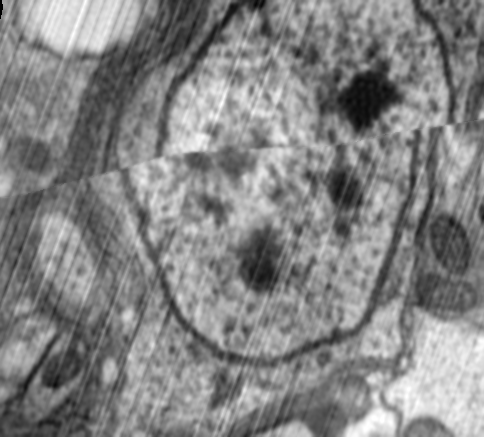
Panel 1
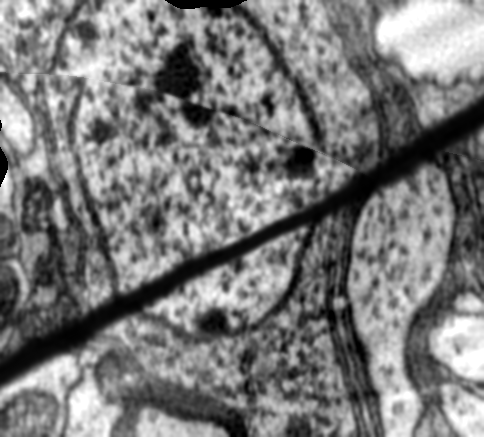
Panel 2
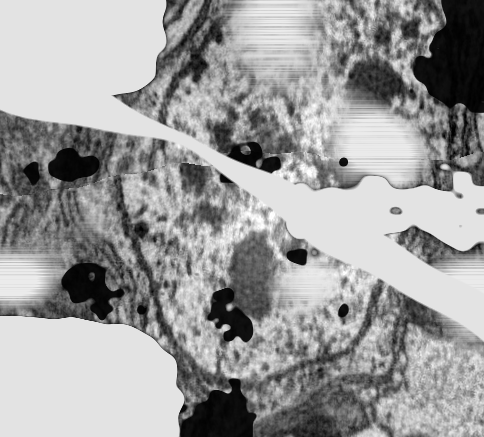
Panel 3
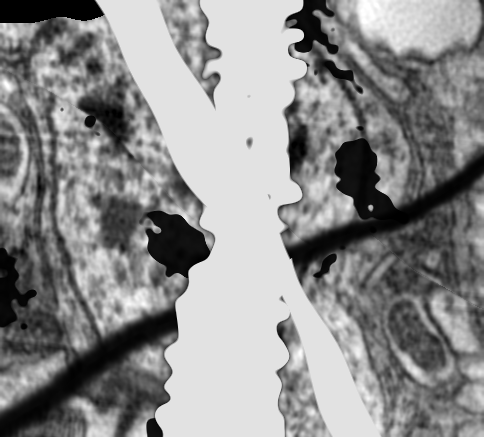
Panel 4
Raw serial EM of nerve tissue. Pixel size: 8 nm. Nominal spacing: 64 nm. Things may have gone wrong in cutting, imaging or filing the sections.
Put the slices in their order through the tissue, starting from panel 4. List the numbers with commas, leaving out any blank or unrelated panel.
4, 3, 1, 2

